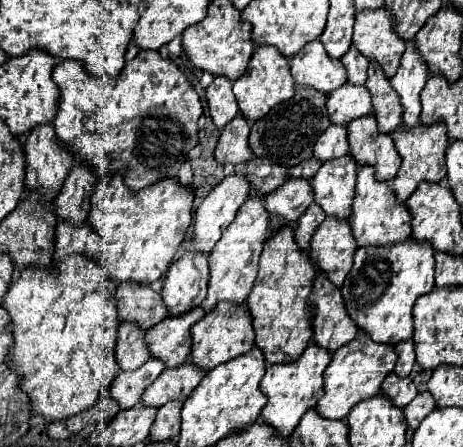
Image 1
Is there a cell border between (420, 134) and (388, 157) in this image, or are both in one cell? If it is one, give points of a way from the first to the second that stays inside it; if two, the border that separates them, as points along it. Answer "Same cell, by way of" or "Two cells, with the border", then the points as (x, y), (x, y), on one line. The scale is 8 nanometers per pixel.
Two cells, with the border (391, 134), (395, 149), (397, 149), (397, 151), (401, 154), (402, 159), (399, 171), (397, 171), (396, 177), (391, 181)

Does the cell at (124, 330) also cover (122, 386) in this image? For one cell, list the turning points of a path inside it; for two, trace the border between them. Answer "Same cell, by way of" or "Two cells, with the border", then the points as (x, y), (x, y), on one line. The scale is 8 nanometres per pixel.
Two cells, with the border (120, 370), (128, 371), (138, 369), (139, 367), (142, 367), (152, 356)

